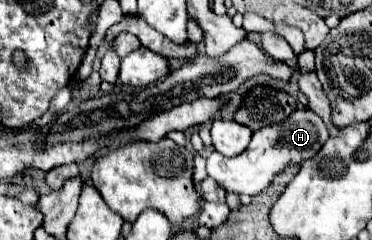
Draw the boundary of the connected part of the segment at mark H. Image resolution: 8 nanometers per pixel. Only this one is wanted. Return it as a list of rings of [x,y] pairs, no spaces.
[[[300,108],[286,122],[264,126],[258,130],[258,134],[252,134],[252,142],[242,154],[234,158],[226,158],[218,152],[212,152],[206,160],[206,170],[208,176],[214,178],[226,192],[254,196],[262,192],[270,184],[272,176],[278,174],[288,162],[302,164],[304,160],[312,158],[328,140],[328,136],[330,134],[322,118],[308,108]]]

